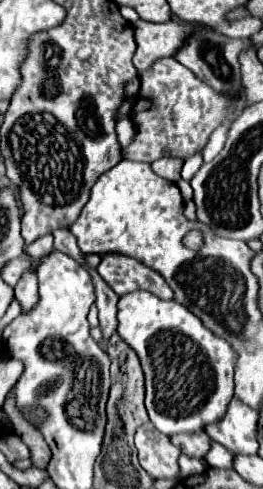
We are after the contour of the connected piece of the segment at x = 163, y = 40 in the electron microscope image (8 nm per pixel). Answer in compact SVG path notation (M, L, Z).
M138 19L134 25L136 35L136 53L134 53L134 67L138 73L148 71L154 61L162 57L174 57L184 45L186 39L198 27L206 27L204 23L186 23L186 21L170 21L170 23L148 23Z

